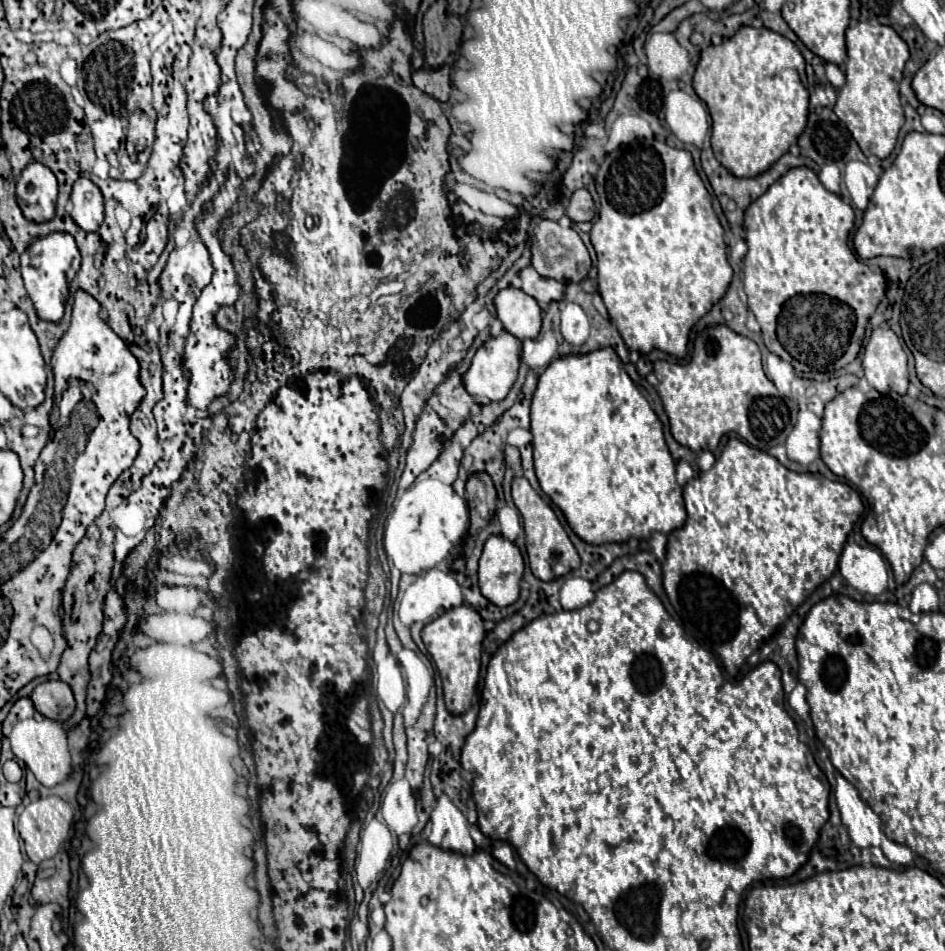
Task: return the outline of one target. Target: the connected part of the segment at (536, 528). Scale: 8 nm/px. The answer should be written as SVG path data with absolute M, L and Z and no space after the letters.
M517 476L513 480L511 488L513 488L513 502L523 516L523 528L525 528L525 538L527 538L527 554L529 554L529 564L531 564L533 576L543 580L543 582L551 582L551 580L557 580L557 578L577 570L581 564L577 550L571 544L567 532L563 530L563 526L557 520L551 506L531 488L527 478L523 478L523 476Z

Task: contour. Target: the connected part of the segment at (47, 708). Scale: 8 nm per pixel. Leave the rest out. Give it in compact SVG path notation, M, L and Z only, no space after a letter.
M47 680L39 684L33 690L31 700L37 712L41 712L45 718L59 720L59 722L65 722L67 718L71 718L75 710L75 698L71 688L59 680Z

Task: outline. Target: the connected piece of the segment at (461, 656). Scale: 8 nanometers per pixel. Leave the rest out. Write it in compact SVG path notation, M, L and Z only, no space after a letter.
M469 604L443 612L439 618L429 622L421 632L421 640L427 646L443 680L445 706L453 716L459 716L471 706L471 698L479 682L479 658L481 658L483 638L485 638L483 620L481 616L477 616L477 612L473 612L473 608L469 608Z

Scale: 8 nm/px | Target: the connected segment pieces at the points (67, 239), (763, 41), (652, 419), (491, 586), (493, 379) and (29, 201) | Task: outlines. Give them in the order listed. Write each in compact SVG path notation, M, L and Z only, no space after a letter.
M53 232L49 236L37 238L23 254L21 254L21 274L25 280L25 290L35 306L35 312L45 322L59 322L63 318L65 300L69 296L69 284L75 278L81 260L79 248L71 234Z
M743 26L721 46L705 48L693 88L713 118L713 154L737 178L755 178L769 170L807 126L805 60L791 40L769 28Z
M613 348L595 350L591 354L583 356L565 356L547 366L547 370L539 378L539 386L533 394L531 404L531 432L533 432L533 458L535 458L535 474L539 478L541 490L551 498L555 506L561 508L569 528L587 544L611 544L611 542L625 542L627 538L639 538L649 540L653 532L669 534L685 524L685 504L681 504L681 486L675 480L675 460L665 444L663 438L663 424L657 418L657 414L651 410L651 404L647 398L639 392L639 388L633 384L629 374L623 368L623 362L615 354Z
M489 536L479 560L481 594L499 608L511 606L519 598L523 568L523 556L513 542Z
M503 332L499 338L489 338L479 350L477 354L473 356L473 362L471 362L471 368L467 370L463 382L465 382L465 388L471 396L483 396L491 402L499 402L503 400L511 386L515 384L517 380L517 372L519 372L519 364L521 364L521 358L519 358L519 348L517 348L517 338L509 332Z
M29 164L17 180L17 204L31 222L49 222L55 218L57 178L43 164Z

